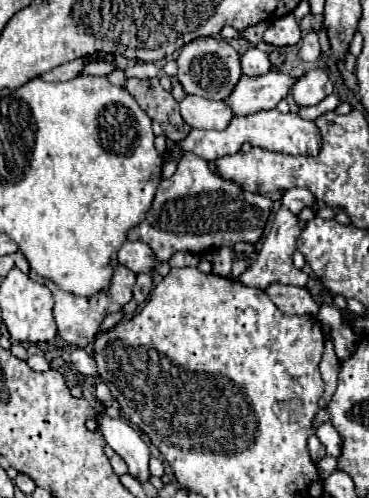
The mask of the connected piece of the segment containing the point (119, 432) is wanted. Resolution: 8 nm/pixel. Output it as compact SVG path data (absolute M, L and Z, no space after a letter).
M99 412L99 428L107 446L111 446L129 466L129 474L139 482L149 480L149 448L141 434L123 418L109 418Z

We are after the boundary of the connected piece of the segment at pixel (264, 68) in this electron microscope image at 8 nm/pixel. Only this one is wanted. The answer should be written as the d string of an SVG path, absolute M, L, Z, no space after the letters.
M249 48L243 56L241 56L241 68L243 74L247 76L259 76L259 74L267 74L271 68L271 62L267 58L267 54L259 48Z

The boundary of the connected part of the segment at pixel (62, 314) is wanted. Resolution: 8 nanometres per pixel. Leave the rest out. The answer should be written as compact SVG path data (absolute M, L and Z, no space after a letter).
M117 266L115 270L115 276L111 280L111 286L107 288L107 292L99 292L95 296L87 296L87 298L73 298L69 292L61 290L59 286L55 286L51 280L45 280L45 286L53 292L53 300L55 300L55 322L57 322L57 334L69 342L69 344L75 344L79 348L85 348L89 342L93 342L95 338L95 332L99 328L99 324L103 322L105 316L113 314L113 312L119 312L131 298L131 288L135 284L135 274L125 268L125 266Z

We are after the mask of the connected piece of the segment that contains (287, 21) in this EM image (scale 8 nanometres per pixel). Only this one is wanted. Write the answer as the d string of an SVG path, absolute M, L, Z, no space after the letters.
M287 14L283 18L277 18L273 22L273 26L267 30L267 34L263 36L263 40L267 44L273 46L289 46L289 44L297 44L301 40L301 28L299 22L295 20L293 14Z

